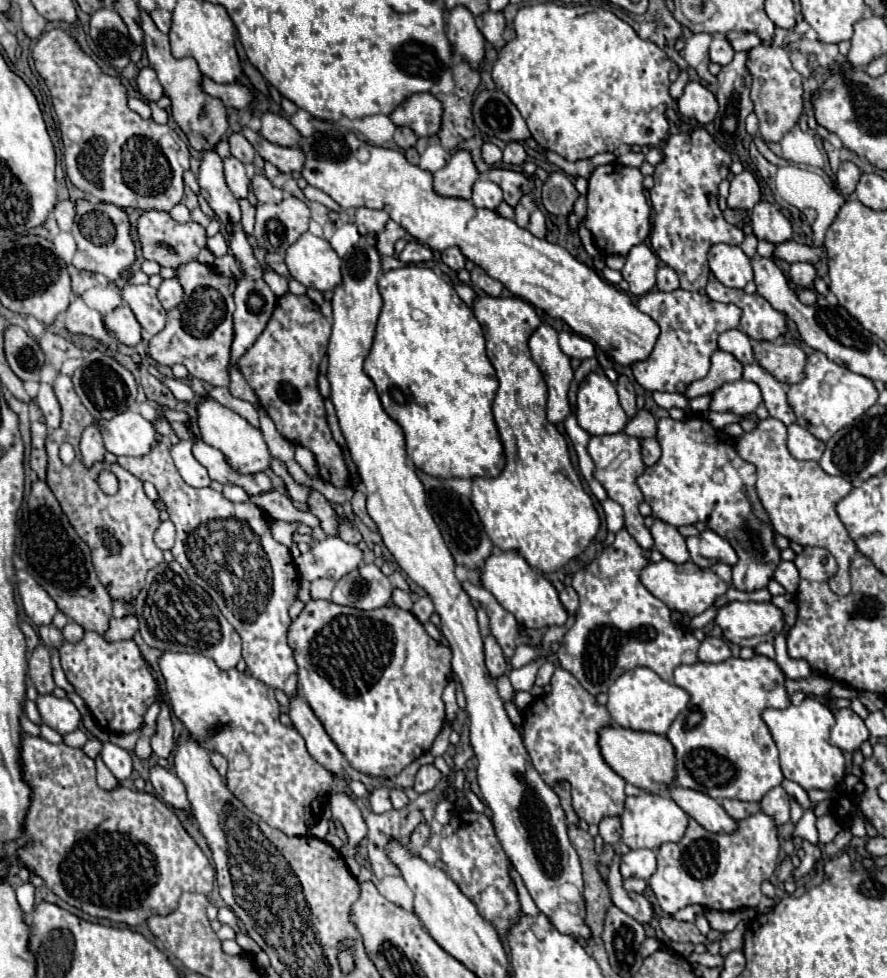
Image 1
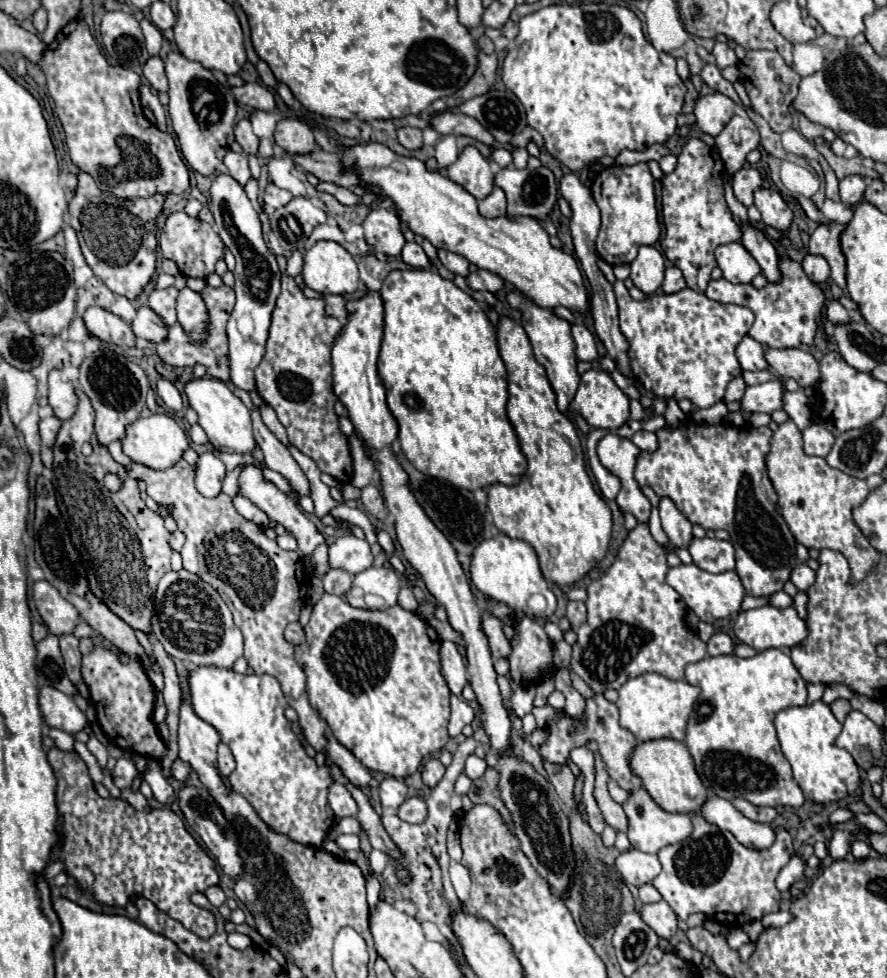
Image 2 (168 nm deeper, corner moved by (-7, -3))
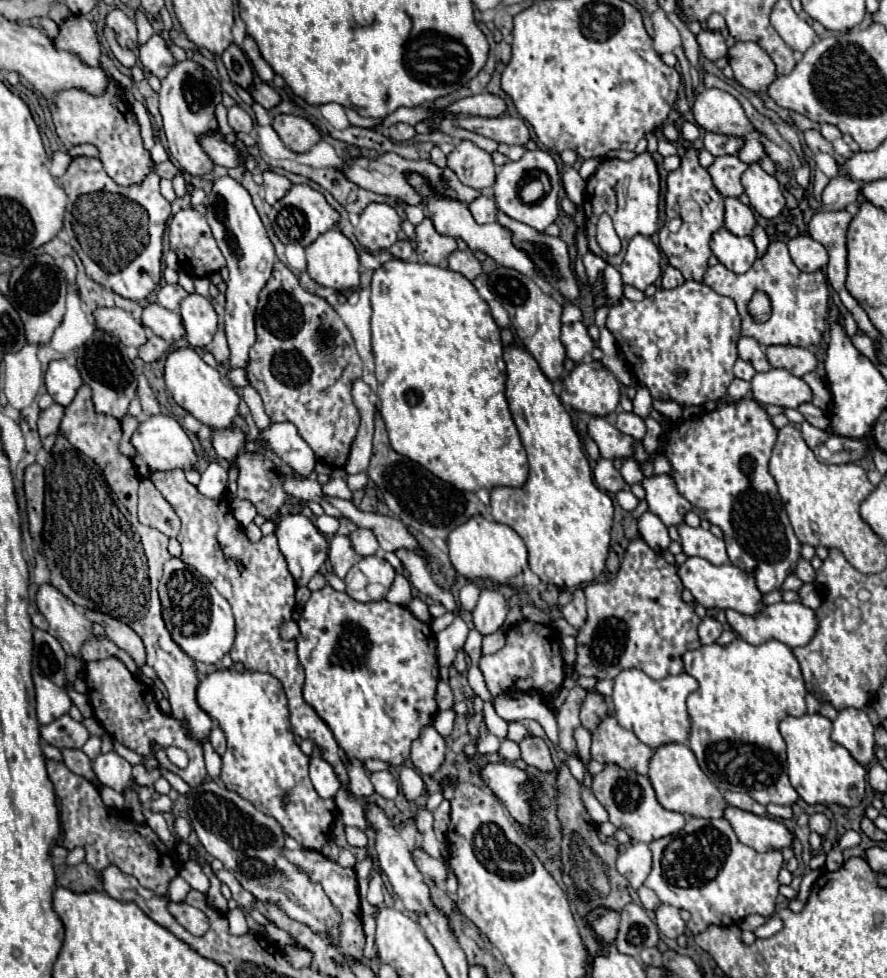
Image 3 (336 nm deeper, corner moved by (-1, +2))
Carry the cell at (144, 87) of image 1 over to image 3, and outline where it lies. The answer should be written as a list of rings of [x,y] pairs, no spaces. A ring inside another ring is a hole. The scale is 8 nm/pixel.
[[[154,34],[146,44],[140,46],[140,64],[146,74],[152,72],[162,80],[176,64],[176,58],[166,46],[166,40],[160,34]]]

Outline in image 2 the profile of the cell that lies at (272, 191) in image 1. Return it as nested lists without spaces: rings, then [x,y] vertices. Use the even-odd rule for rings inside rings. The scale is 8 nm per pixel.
[[[268,183],[266,185],[266,189],[264,189],[264,203],[266,205],[270,205],[270,207],[274,207],[274,209],[278,209],[278,207],[284,207],[284,205],[288,205],[290,201],[292,201],[292,195],[288,193],[288,191],[284,191],[284,189],[280,189],[280,187],[276,187],[274,183]]]

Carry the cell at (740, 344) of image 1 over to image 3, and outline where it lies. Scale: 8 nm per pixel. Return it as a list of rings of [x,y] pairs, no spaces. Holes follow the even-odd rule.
[[[742,336],[742,338],[738,340],[738,354],[740,354],[742,360],[750,362],[756,372],[768,372],[768,370],[772,368],[770,362],[768,362],[768,358],[766,358],[764,348],[762,348],[754,338]]]

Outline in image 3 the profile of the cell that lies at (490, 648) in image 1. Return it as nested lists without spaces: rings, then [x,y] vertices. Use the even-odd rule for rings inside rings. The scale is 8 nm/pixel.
[[[494,584],[496,588],[484,588],[480,592],[480,600],[476,604],[476,608],[472,610],[474,616],[474,626],[480,634],[492,634],[496,632],[506,618],[508,606],[506,606],[506,598],[502,594],[502,590],[498,588],[498,584]]]

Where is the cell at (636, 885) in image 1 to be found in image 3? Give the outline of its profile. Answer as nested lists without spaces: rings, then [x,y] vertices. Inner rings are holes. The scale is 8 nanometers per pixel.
[[[642,886],[642,888],[638,890],[638,896],[640,896],[642,906],[644,906],[646,910],[656,910],[656,908],[660,906],[658,896],[656,896],[656,894],[654,894],[650,888],[646,888],[646,886]]]

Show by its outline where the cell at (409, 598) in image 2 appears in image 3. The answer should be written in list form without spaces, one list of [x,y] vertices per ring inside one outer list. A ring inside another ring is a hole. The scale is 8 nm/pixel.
[[[398,574],[394,578],[394,584],[392,584],[390,592],[386,594],[386,600],[392,602],[392,604],[398,604],[398,606],[408,606],[410,604],[410,600],[412,600],[412,586],[402,574]]]

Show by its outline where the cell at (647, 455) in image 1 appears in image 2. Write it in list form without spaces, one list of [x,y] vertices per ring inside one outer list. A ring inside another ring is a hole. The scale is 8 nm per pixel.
[[[638,431],[634,437],[632,437],[632,443],[636,447],[640,447],[642,451],[648,451],[648,453],[654,453],[658,449],[658,439],[654,433],[648,433],[648,431]]]

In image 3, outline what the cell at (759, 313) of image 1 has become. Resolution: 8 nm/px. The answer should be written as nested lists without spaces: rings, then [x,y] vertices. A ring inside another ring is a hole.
[[[772,240],[766,254],[756,258],[752,268],[744,274],[734,274],[724,264],[710,266],[704,274],[704,284],[710,286],[716,294],[728,296],[736,302],[740,320],[742,320],[742,336],[750,336],[762,346],[772,344],[792,344],[792,346],[814,346],[820,344],[822,334],[826,330],[826,316],[828,316],[828,282],[822,270],[816,272],[802,272],[794,266],[788,254],[788,246],[782,240]],[[756,290],[762,290],[770,296],[772,314],[770,320],[764,324],[756,324],[748,314],[748,300]]]

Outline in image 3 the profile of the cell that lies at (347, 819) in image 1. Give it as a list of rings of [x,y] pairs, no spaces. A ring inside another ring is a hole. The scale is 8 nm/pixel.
[[[310,756],[310,780],[322,798],[334,798],[340,788],[334,768],[322,756]]]

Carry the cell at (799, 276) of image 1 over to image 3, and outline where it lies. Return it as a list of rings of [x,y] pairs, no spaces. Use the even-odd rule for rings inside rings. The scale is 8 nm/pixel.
[[[798,234],[790,238],[788,248],[794,264],[804,272],[816,272],[818,268],[824,268],[828,264],[826,248],[808,234]]]

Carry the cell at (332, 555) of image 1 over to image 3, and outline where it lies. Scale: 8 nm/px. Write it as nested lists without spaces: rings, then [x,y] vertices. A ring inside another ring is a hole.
[[[356,528],[350,538],[358,556],[370,556],[378,552],[378,540],[370,528]]]

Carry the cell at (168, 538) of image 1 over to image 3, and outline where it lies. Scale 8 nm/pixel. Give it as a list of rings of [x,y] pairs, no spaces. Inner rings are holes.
[[[148,478],[140,482],[138,490],[138,520],[170,538],[176,538],[180,532],[180,518]]]

